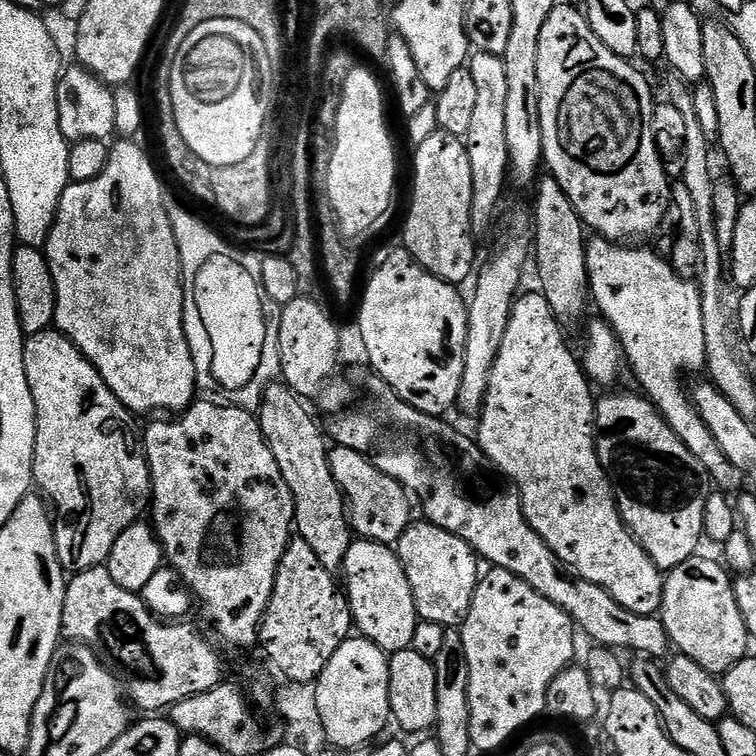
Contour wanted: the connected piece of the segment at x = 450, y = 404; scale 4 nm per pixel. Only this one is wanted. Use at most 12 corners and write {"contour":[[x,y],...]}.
{"contour":[[407,248],[360,300],[371,371],[427,416],[453,411],[468,305]]}

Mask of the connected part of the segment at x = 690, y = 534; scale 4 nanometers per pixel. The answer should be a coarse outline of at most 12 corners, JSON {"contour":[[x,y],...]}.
{"contour":[[643,395],[596,400],[596,453],[660,569],[697,555],[708,471]]}

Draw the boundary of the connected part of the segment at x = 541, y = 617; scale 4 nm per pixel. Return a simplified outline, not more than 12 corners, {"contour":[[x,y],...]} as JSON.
{"contour":[[489,567],[458,629],[470,738],[500,748],[545,715],[577,629]]}

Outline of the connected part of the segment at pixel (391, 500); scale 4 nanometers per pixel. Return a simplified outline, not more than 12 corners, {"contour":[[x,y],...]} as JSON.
{"contour":[[363,452],[328,453],[353,533],[392,546],[410,496]]}

